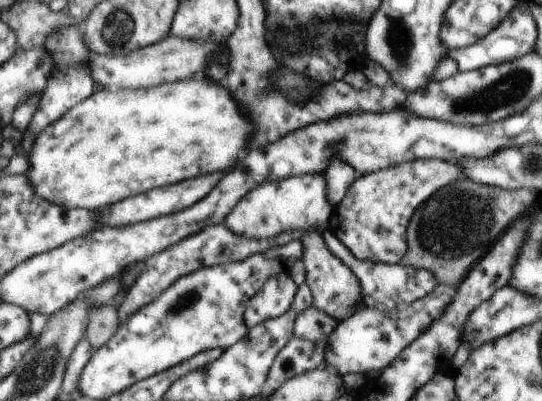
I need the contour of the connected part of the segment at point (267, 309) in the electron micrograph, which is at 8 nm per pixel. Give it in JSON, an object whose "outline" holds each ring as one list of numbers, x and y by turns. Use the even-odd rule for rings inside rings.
{"outline":[[288,271,275,274,250,301,245,312,246,325,255,328,265,320,283,316,291,308,296,292,297,286]]}

